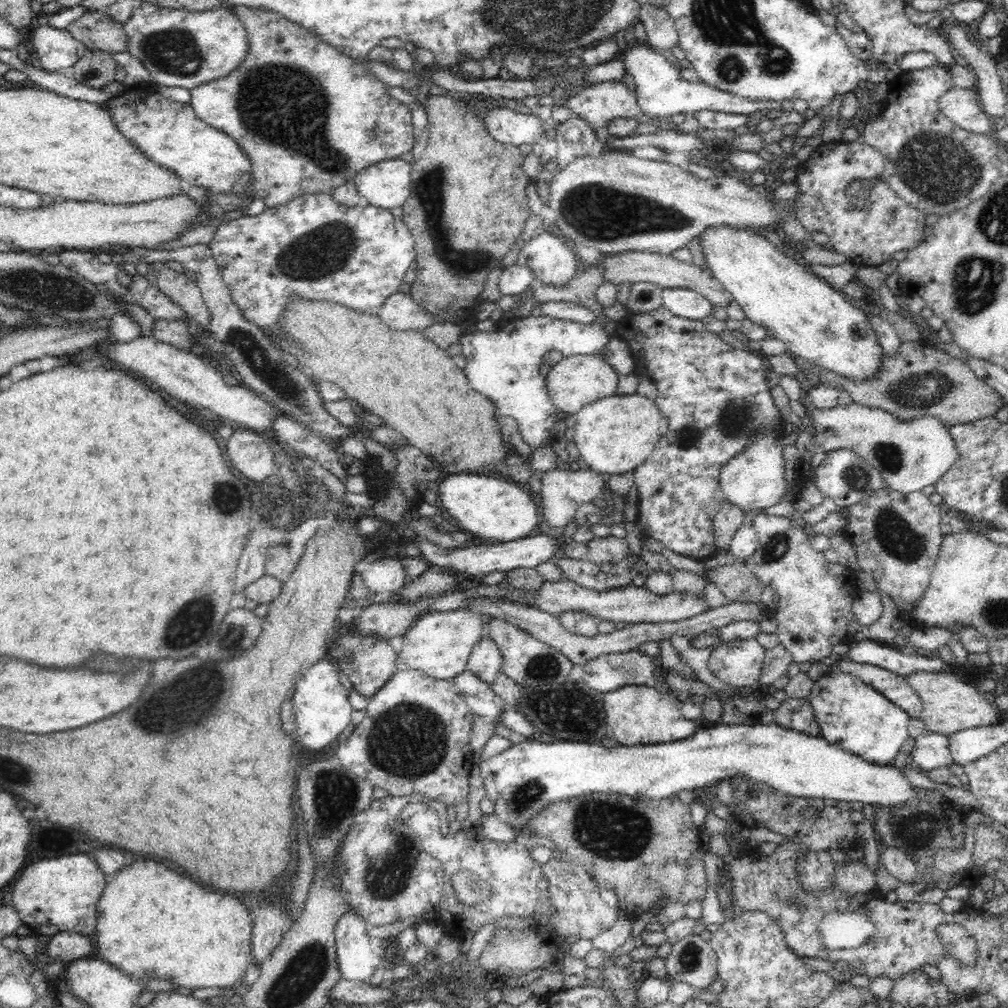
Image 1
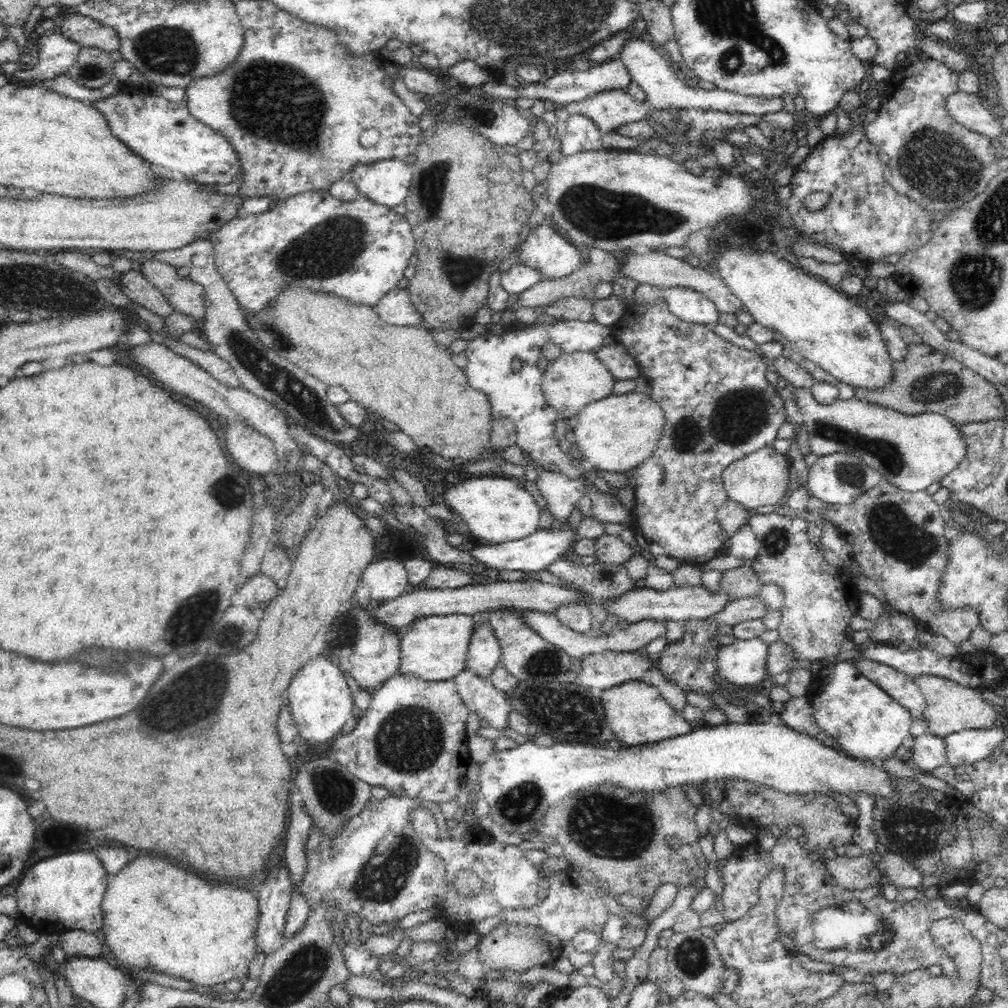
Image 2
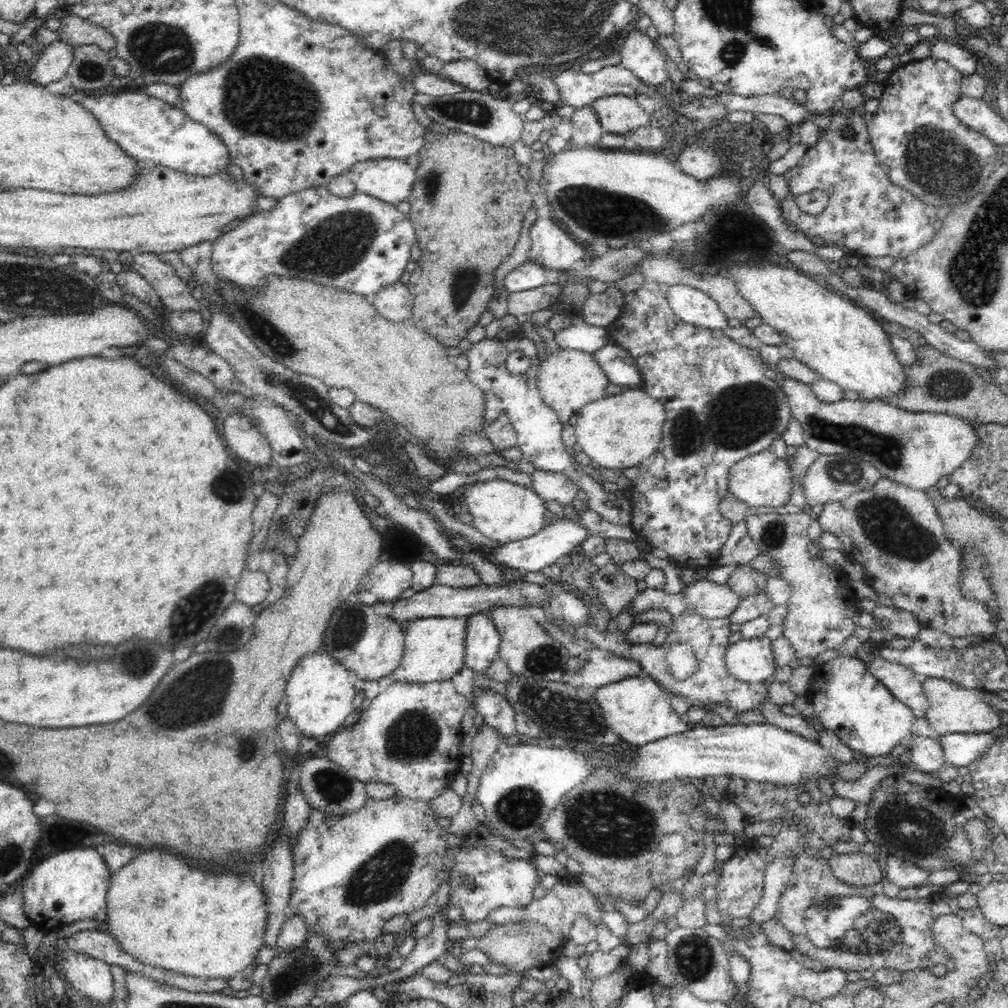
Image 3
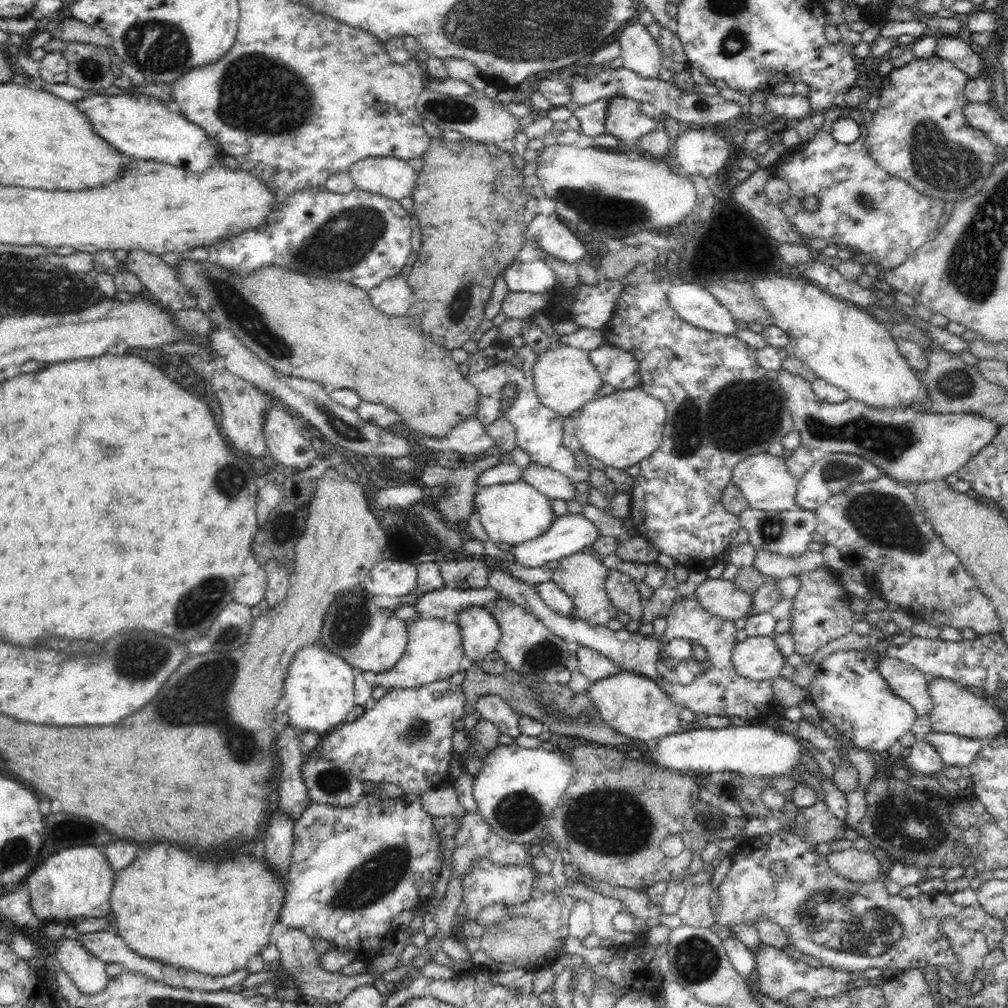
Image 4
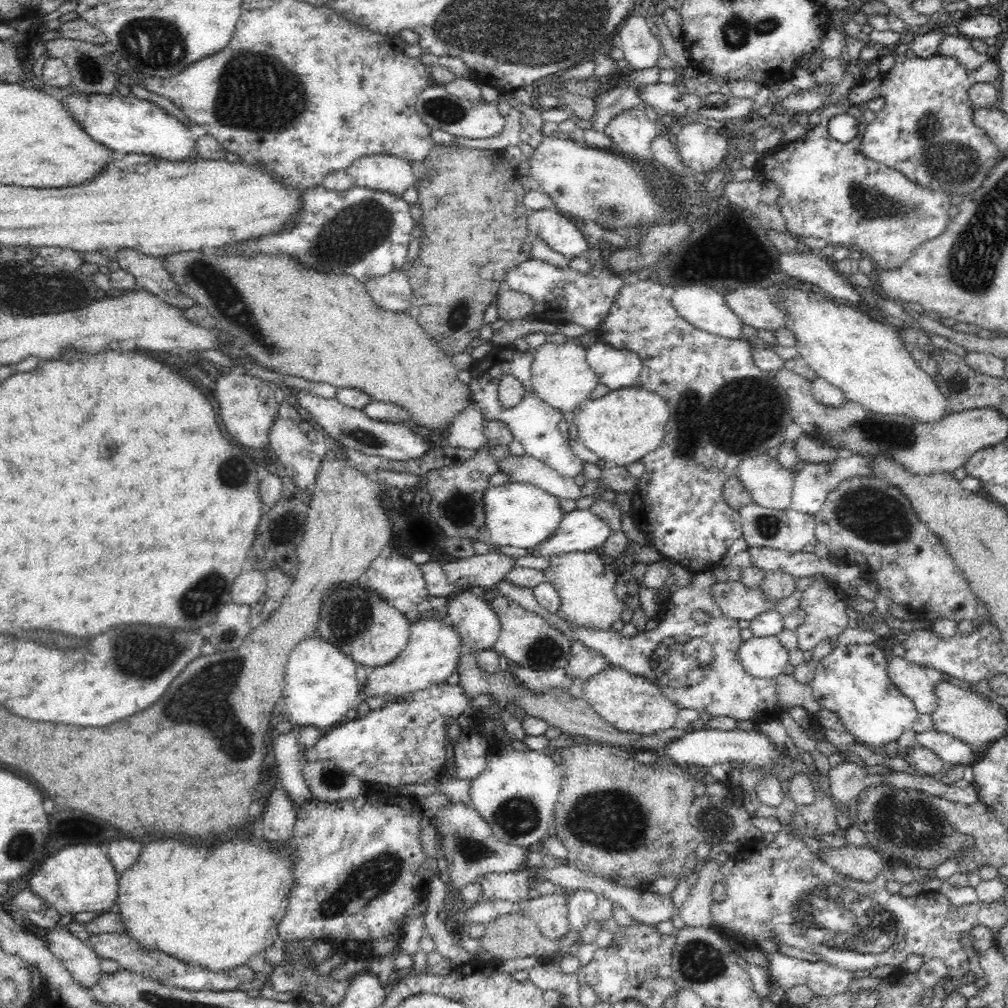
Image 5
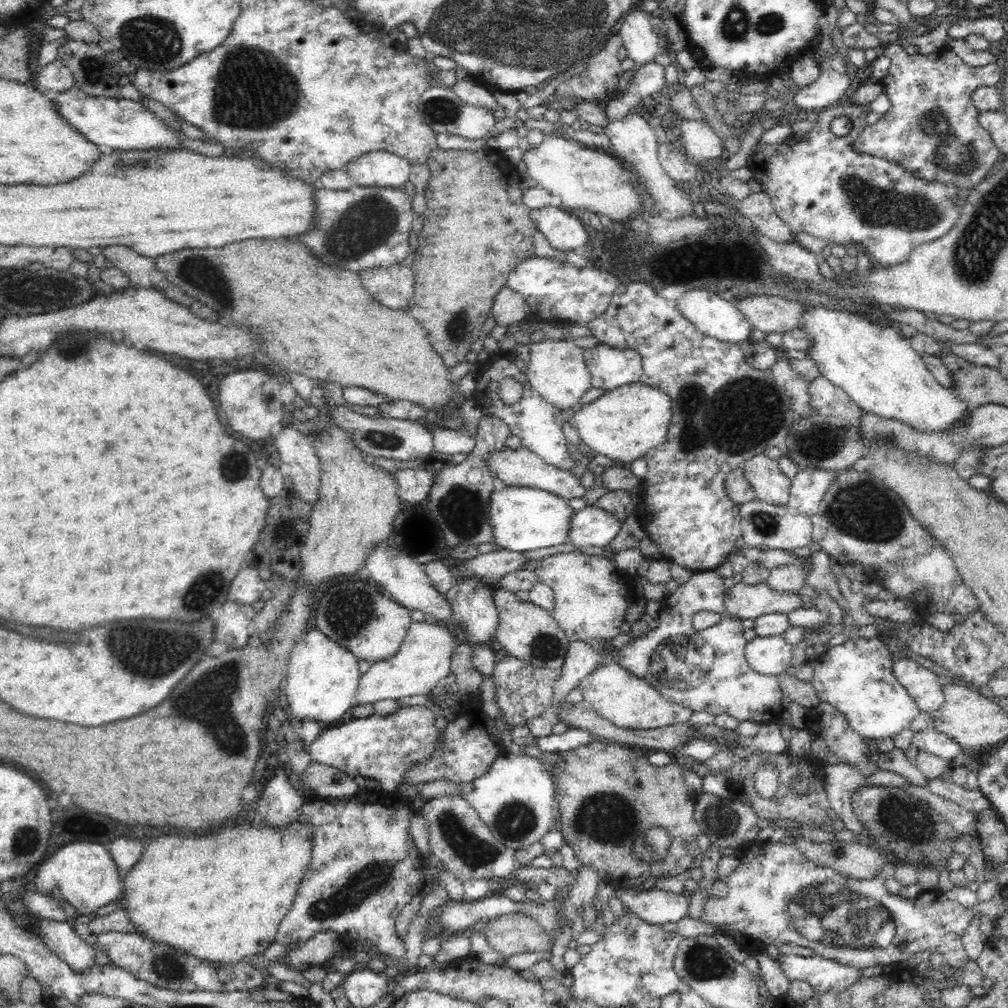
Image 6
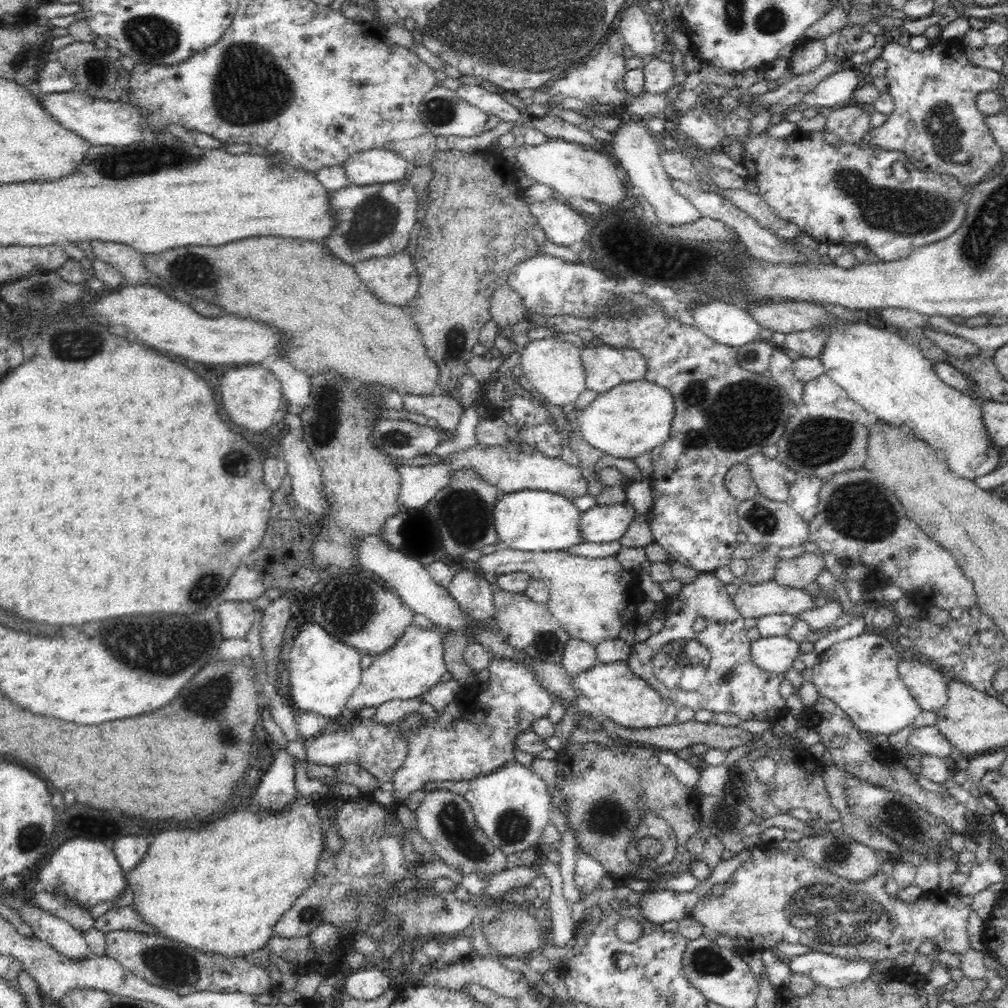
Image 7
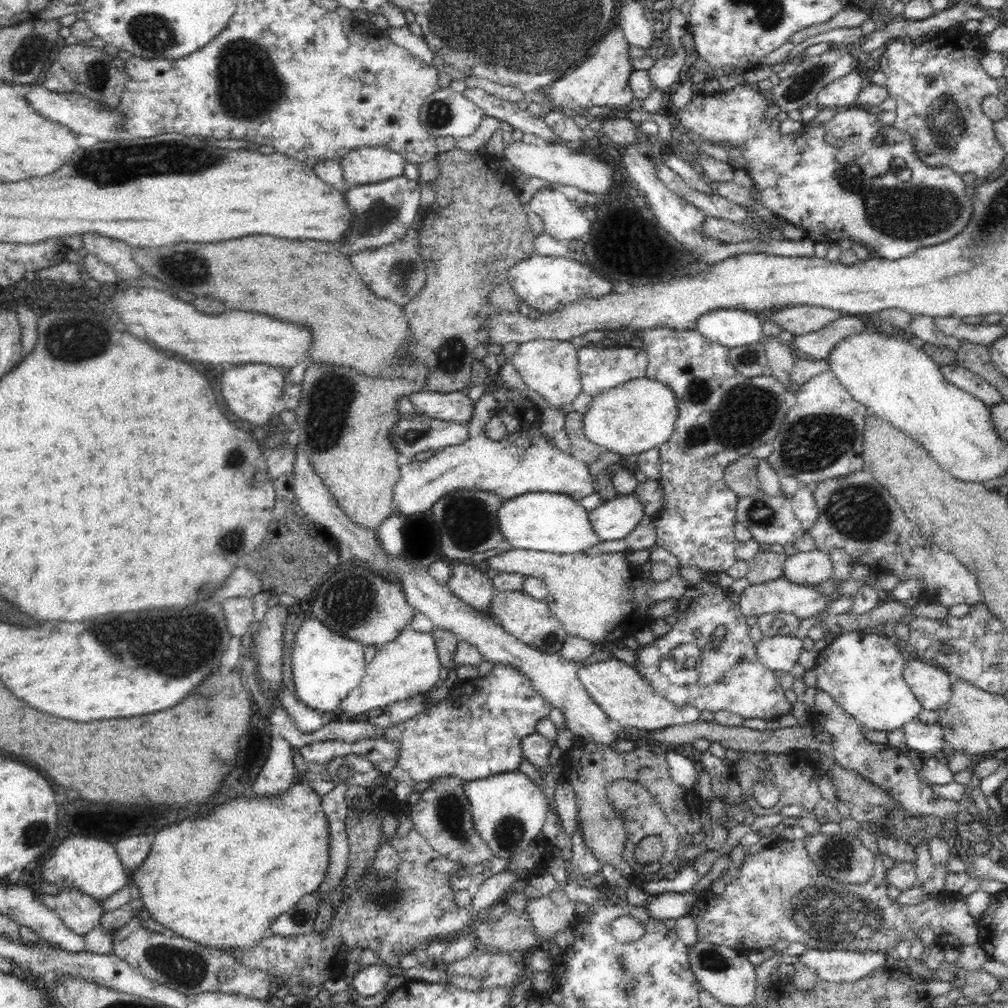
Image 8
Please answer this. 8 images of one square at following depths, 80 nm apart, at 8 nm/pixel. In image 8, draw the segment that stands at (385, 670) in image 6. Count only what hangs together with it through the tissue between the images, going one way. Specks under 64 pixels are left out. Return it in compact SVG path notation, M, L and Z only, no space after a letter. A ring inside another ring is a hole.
M408 625L392 642L384 644L380 647L374 658L365 666L365 673L354 690L350 690L346 698L340 702L340 710L342 718L354 720L357 714L368 713L374 708L384 708L387 704L400 702L407 698L422 696L423 693L429 691L434 685L440 681L440 670L442 670L438 649L436 649L436 639L432 633L418 632Z

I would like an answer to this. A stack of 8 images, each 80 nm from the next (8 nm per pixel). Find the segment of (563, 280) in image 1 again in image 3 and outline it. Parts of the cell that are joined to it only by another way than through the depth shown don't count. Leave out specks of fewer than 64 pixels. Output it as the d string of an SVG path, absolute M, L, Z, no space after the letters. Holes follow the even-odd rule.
M538 218L529 229L531 246L527 258L544 268L571 270L578 260L587 259L578 243L555 220Z

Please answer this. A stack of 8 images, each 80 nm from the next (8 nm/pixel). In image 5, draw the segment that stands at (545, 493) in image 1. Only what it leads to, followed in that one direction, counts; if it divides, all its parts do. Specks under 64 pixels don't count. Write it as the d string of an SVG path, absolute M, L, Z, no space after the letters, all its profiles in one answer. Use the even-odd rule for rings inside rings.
M508 455L499 463L498 472L507 473L511 478L508 482L523 482L537 486L552 496L559 499L578 500L581 498L580 486L576 485L574 478L558 474L530 455Z

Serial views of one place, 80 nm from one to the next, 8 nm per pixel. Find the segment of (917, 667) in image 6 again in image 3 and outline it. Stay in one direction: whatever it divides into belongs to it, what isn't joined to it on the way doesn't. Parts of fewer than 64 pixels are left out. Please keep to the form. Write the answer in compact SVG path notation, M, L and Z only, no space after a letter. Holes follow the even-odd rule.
M875 656L866 663L870 674L877 678L900 702L906 703L915 717L922 718L930 708L928 699L922 690L925 677L914 674L911 668L898 662L890 662Z

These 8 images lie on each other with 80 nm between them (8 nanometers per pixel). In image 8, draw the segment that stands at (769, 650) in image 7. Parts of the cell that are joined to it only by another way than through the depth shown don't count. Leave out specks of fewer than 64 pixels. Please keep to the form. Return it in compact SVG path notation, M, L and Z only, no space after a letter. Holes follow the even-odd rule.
M792 634L763 636L755 645L759 662L770 670L781 670L783 673L788 673L798 663L803 651L802 640Z

